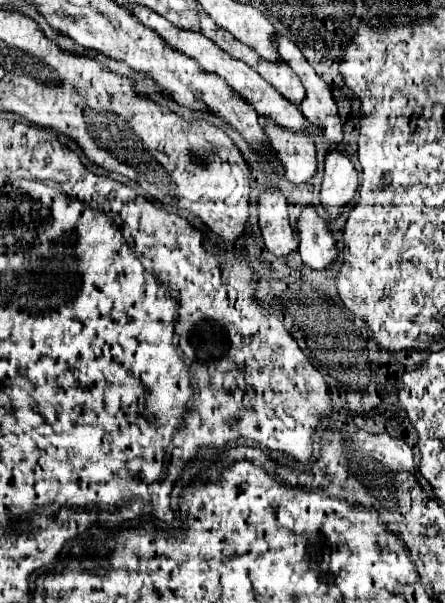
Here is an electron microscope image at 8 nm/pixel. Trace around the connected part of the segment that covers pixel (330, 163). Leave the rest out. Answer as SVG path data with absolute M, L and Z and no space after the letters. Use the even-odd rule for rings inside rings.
M330 150L324 160L324 182L320 190L320 202L328 208L330 216L336 218L340 208L348 204L358 188L358 170L338 150Z

